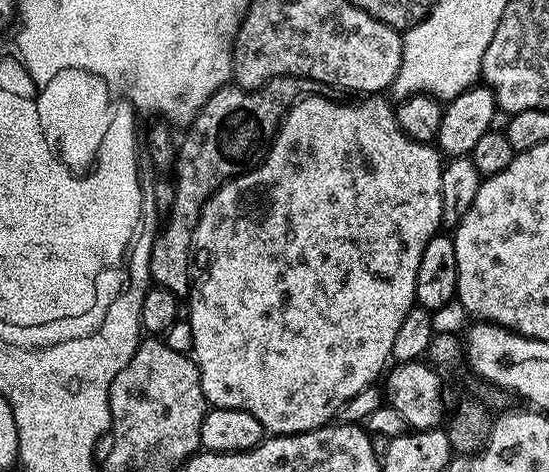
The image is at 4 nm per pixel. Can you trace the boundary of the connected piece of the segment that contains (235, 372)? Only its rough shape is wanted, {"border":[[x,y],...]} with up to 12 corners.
{"border":[[304,96],[204,204],[212,407],[328,425],[388,369],[445,162]]}

